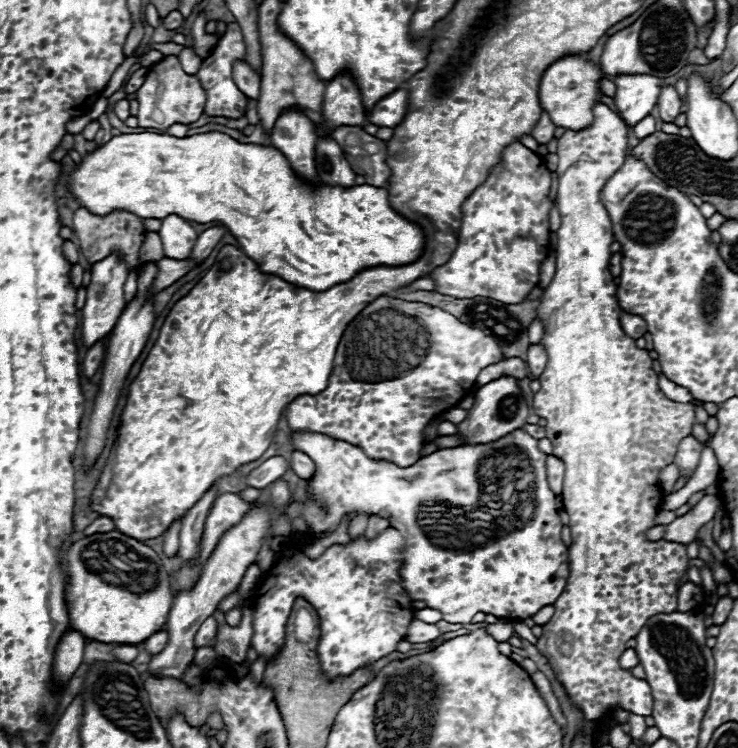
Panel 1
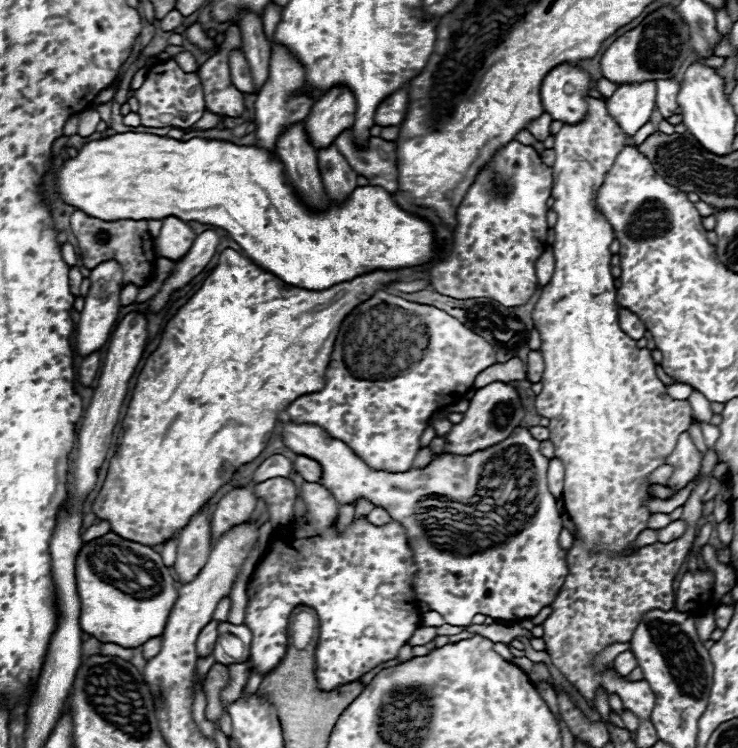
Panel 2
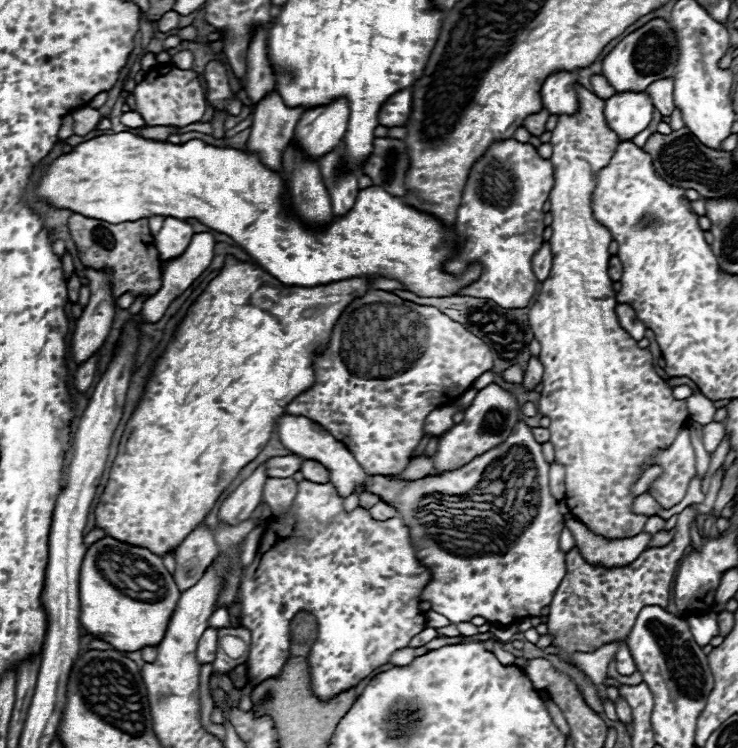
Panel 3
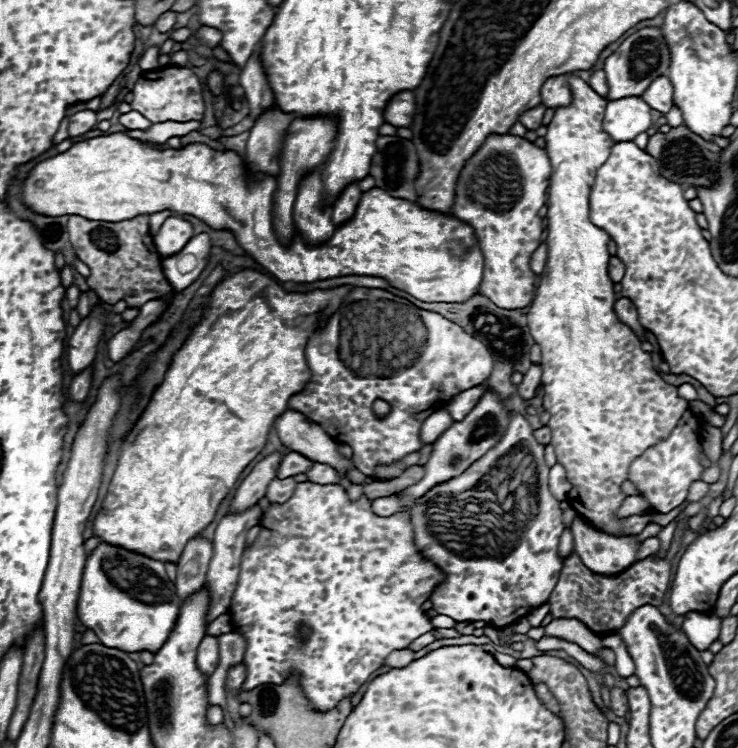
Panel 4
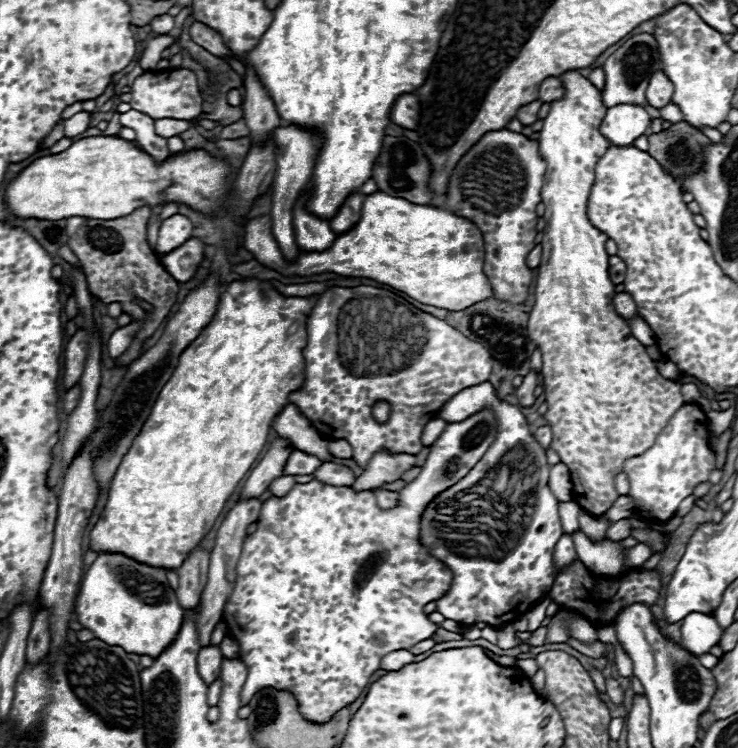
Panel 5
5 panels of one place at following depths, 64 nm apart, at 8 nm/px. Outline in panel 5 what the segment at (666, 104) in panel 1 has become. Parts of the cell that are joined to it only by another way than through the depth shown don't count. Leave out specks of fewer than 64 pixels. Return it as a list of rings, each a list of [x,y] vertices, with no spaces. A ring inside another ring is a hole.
[[[658,70],[652,74],[650,78],[650,84],[646,88],[646,102],[652,106],[652,108],[664,108],[666,104],[672,102],[672,92],[674,92],[674,86],[672,82],[668,80],[668,76]]]

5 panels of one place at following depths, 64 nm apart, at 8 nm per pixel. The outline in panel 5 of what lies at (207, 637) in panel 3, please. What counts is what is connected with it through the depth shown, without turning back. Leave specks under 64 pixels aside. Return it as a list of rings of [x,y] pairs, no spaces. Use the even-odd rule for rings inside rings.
[[[204,646],[198,650],[198,672],[206,684],[212,684],[220,674],[222,664],[222,652],[218,646]]]

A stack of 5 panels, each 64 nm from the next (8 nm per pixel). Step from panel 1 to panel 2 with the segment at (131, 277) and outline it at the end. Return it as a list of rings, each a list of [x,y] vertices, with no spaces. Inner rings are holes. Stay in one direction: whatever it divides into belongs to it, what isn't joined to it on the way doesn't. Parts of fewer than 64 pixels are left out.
[[[126,284],[126,286],[122,288],[122,294],[120,294],[120,302],[122,302],[122,306],[128,306],[128,304],[136,302],[138,290],[140,290],[140,288],[134,286],[134,284]]]

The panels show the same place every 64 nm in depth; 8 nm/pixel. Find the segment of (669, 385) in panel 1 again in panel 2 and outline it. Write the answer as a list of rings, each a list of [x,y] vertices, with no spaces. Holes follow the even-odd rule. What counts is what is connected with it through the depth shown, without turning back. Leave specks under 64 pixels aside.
[[[670,384],[670,386],[666,386],[666,392],[674,400],[688,400],[692,394],[692,388],[688,384]]]

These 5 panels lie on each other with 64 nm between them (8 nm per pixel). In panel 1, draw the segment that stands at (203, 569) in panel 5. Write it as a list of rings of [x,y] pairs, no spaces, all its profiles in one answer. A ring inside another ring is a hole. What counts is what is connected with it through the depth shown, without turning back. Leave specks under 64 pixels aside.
[[[218,482],[214,486],[210,486],[210,490],[206,490],[206,494],[184,516],[182,530],[180,530],[180,550],[178,550],[178,556],[182,560],[192,558],[198,550],[198,542],[200,542],[202,530],[204,530],[204,520],[210,512],[212,502],[216,500],[216,490],[218,490]]]

